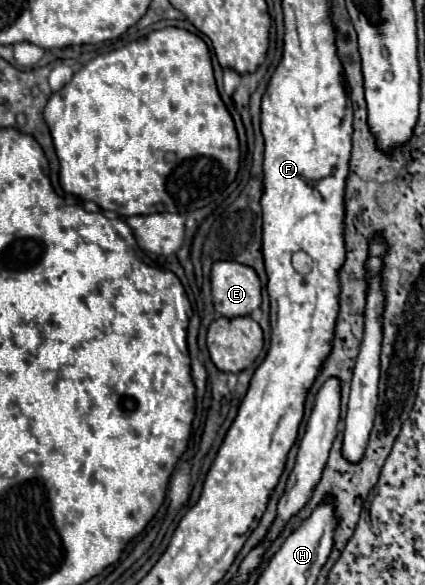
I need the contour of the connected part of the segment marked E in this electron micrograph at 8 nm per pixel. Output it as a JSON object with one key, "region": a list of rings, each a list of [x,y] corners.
{"region":[[[216,261],[212,265],[212,301],[224,317],[250,315],[262,303],[260,279],[248,265]]]}

